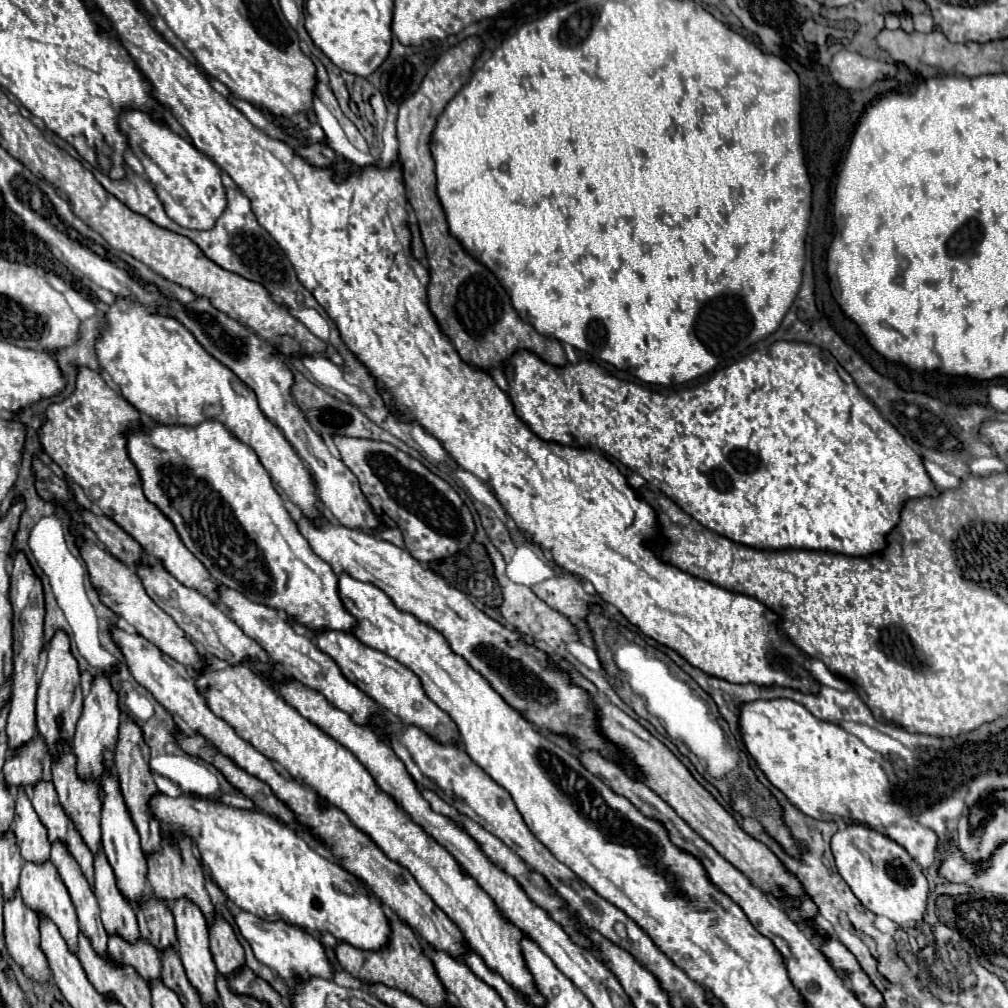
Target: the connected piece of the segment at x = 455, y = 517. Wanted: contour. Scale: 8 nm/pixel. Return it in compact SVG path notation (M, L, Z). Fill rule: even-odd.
M334 437L334 445L344 465L358 477L360 489L374 513L402 531L406 551L416 561L438 561L462 555L474 541L476 525L470 509L444 479L434 475L420 461L390 443L372 439Z

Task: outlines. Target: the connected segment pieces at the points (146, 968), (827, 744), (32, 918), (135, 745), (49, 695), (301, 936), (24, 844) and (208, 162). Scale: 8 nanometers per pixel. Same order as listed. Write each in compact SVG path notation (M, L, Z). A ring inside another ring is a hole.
M108 937L108 955L116 965L132 965L148 985L162 975L162 963L156 949L140 939L138 943L126 943L120 937Z
M790 699L752 701L742 705L740 731L748 753L756 759L758 767L764 771L770 783L778 787L802 813L822 821L842 819L846 825L868 825L870 829L888 835L892 841L902 845L910 857L922 865L922 869L930 869L936 863L936 847L940 845L936 833L930 827L920 825L920 821L906 807L894 801L894 789L900 785L900 777L896 775L892 761L888 761L882 753L866 747L856 735L844 731L836 723L816 719L806 707Z
M16 895L4 903L4 937L10 957L22 967L24 975L32 981L50 981L48 959L40 949L38 917Z
M128 719L122 727L120 727L120 737L118 737L118 745L116 745L116 755L114 755L114 765L116 765L116 777L118 777L118 785L124 797L124 803L128 805L128 813L138 829L140 835L140 849L142 853L148 857L148 853L156 853L156 849L160 849L160 827L158 821L154 817L150 817L146 801L150 799L152 793L156 793L156 785L148 767L150 761L150 749L142 739L142 731L140 727Z
M58 631L48 645L48 663L36 695L36 727L38 727L38 735L44 739L48 747L48 755L52 757L52 761L58 761L58 755L64 745L72 745L72 737L80 713L82 713L82 689L80 689L78 663L70 653L68 635Z
M246 911L232 913L232 915L234 915L234 923L240 929L242 937L250 943L256 959L268 965L270 969L276 969L284 979L292 979L292 975L300 975L302 979L308 979L308 977L332 979L334 977L332 965L328 963L320 941L308 935L304 929L292 927L286 921L266 921Z
M24 789L18 791L18 799L16 799L16 815L14 815L14 835L20 847L20 855L22 859L28 863L36 863L42 865L44 861L48 861L48 835L46 835L46 827L40 823L30 797Z
M136 109L122 113L120 129L130 137L130 147L142 161L150 181L156 183L156 193L164 203L168 217L186 229L212 229L228 205L226 189L220 181L220 167L180 135L176 135L168 125L152 119L148 113Z

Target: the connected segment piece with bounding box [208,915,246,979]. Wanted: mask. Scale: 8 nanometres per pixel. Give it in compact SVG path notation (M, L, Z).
M214 917L214 923L210 925L210 951L214 957L214 963L218 967L218 973L226 979L232 977L238 969L244 967L244 949L238 943L232 927L222 919Z

